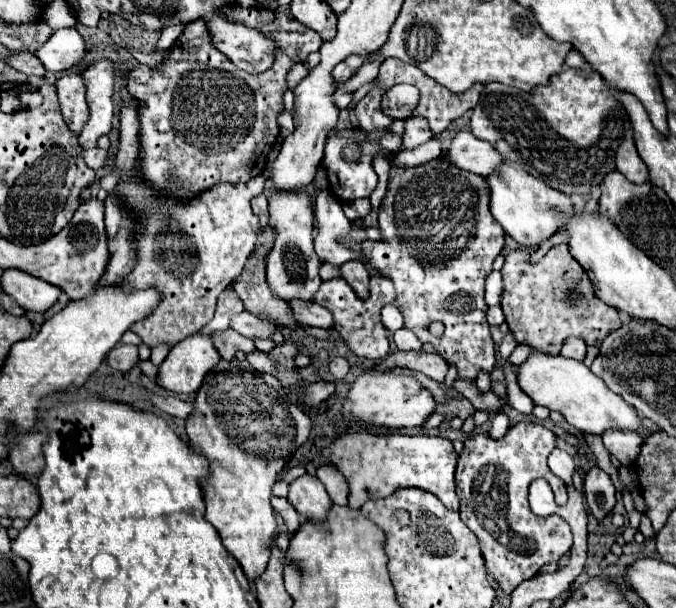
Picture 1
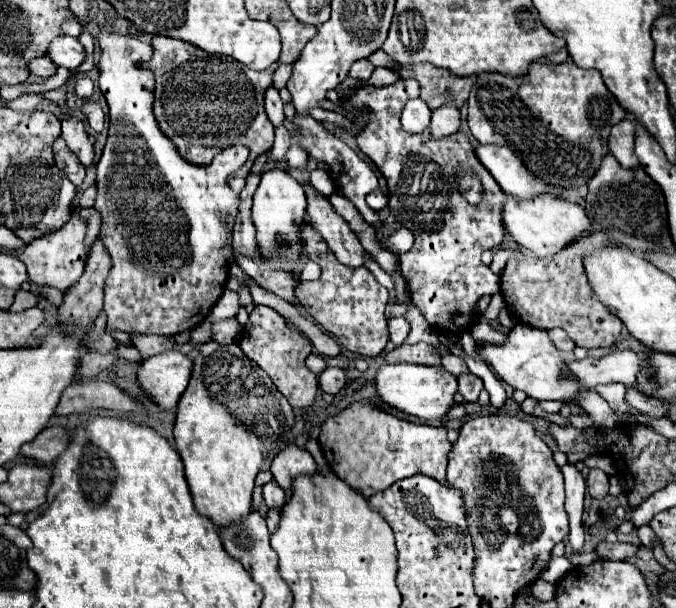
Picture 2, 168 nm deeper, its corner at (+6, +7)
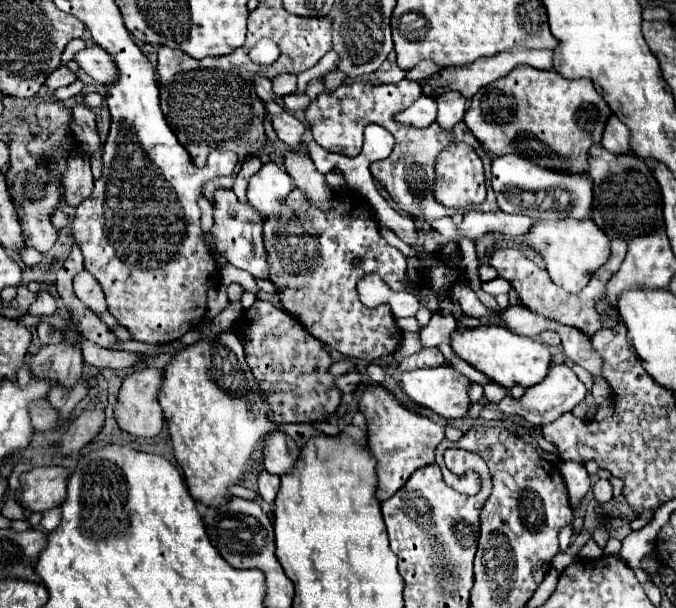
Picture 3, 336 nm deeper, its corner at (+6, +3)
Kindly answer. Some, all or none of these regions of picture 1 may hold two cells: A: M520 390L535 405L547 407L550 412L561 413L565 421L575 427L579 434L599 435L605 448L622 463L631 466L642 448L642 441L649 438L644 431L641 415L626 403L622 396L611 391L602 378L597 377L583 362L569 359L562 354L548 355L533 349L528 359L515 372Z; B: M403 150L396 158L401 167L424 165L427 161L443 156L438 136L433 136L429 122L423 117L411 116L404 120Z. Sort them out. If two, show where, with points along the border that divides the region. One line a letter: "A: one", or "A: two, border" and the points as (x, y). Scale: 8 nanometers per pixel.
A: two, border (601, 436), (606, 429), (618, 428), (637, 431), (642, 440)
B: two, border (433, 136), (426, 142), (413, 148), (403, 148)

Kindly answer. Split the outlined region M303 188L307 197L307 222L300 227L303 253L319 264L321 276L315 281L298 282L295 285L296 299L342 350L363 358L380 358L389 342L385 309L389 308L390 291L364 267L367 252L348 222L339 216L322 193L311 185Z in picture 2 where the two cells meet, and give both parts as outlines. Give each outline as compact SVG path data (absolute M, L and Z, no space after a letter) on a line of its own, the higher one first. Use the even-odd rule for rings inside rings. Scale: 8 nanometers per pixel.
M311 185L303 188L307 197L306 220L309 225L321 234L338 262L350 267L363 266L367 252L348 222L339 216L322 193Z
M308 221L302 224L300 233L303 253L319 264L321 276L315 281L300 281L295 285L297 301L312 315L319 327L341 345L342 350L363 358L380 358L389 342L388 316L385 309L389 308L390 291L381 286L364 265L350 267L338 262L321 234L313 229Z

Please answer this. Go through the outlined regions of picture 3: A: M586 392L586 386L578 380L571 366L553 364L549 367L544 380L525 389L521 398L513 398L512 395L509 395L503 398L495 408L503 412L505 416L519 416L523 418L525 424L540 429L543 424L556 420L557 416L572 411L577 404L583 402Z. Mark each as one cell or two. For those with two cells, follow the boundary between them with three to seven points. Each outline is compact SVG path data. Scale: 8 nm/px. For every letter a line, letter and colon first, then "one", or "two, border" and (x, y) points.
A: one

